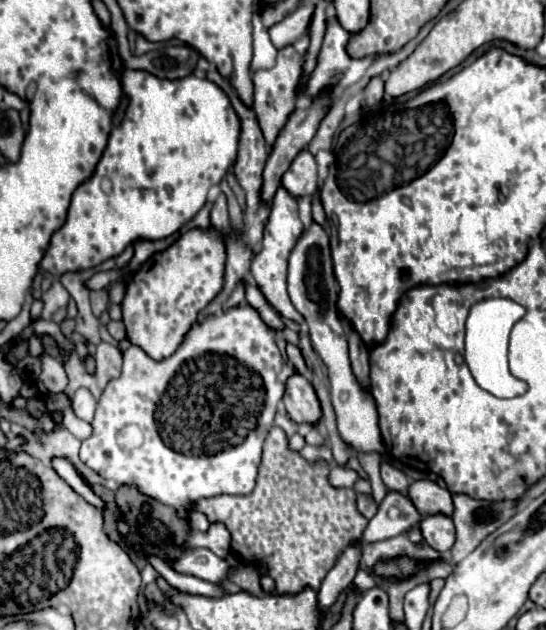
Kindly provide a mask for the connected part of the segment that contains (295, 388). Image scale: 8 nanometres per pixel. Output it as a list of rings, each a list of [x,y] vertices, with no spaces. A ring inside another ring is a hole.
[[[293,374],[287,380],[283,402],[289,412],[289,418],[297,424],[317,424],[323,416],[311,382],[299,374]]]

